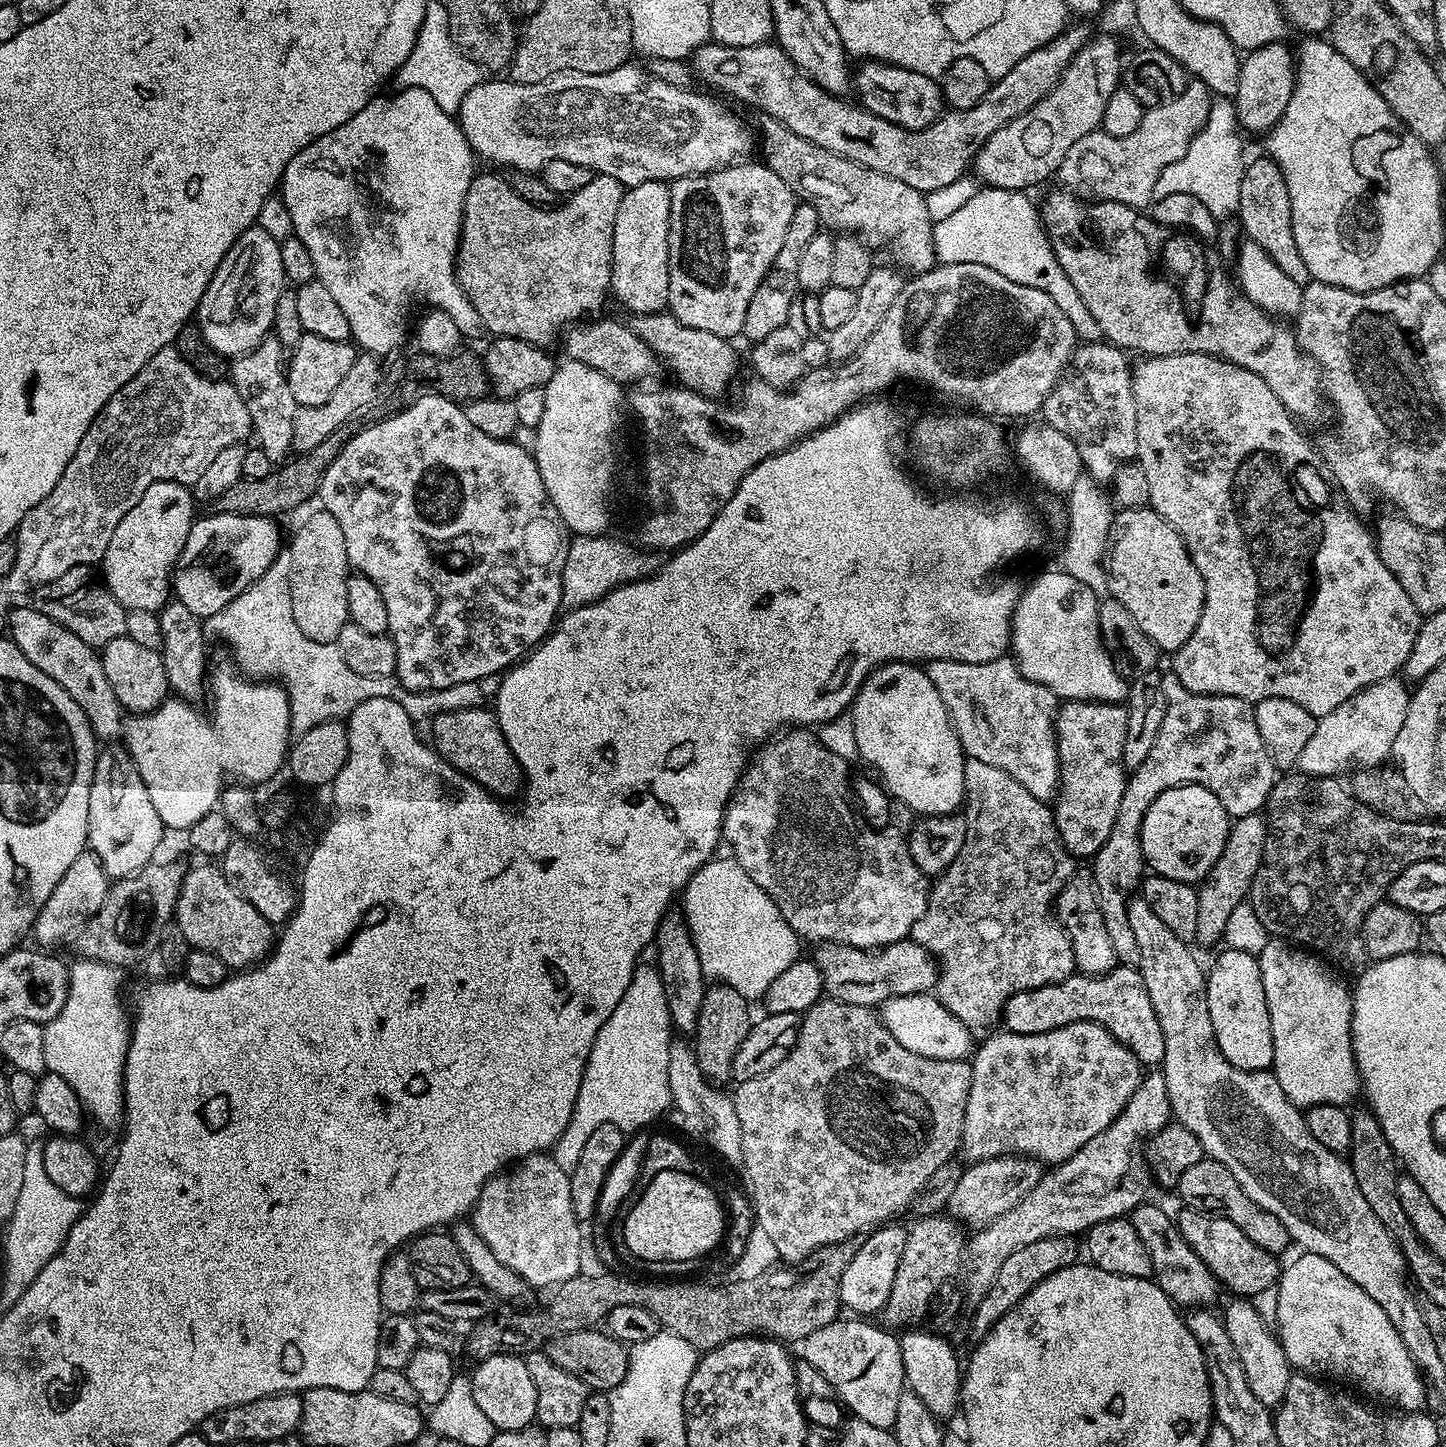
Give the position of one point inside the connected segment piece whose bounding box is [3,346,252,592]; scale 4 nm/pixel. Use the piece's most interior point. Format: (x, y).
(164, 424)

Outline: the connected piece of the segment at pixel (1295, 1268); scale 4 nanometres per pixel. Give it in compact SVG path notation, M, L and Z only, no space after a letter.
M1304 1252L1289 1268L1287 1265L1281 1271L1278 1281L1278 1310L1274 1324L1278 1329L1278 1339L1281 1346L1284 1347L1286 1358L1297 1373L1320 1374L1316 1372L1325 1372L1326 1375L1337 1376L1340 1380L1348 1379L1354 1387L1361 1388L1365 1392L1365 1394L1363 1393L1365 1397L1373 1396L1376 1400L1385 1400L1388 1403L1385 1405L1395 1406L1405 1412L1418 1412L1425 1407L1423 1404L1426 1386L1420 1368L1410 1358L1410 1350L1406 1350L1406 1342L1402 1342L1402 1338L1398 1338L1398 1330L1394 1330L1394 1325L1390 1323L1390 1318L1386 1318L1382 1306L1378 1306L1378 1302L1374 1302L1374 1298L1370 1298L1370 1294L1366 1294L1366 1290L1362 1290L1362 1286L1358 1286L1358 1282L1350 1282L1350 1278L1346 1278L1346 1274L1342 1274L1342 1270L1338 1270L1338 1266L1334 1266L1334 1262L1326 1262L1326 1258L1313 1252Z

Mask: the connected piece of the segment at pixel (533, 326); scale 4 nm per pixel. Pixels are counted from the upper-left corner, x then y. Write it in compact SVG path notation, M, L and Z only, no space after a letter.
M596 174L586 186L565 195L560 205L537 206L518 195L503 175L473 175L464 199L460 245L456 247L456 281L493 337L509 336L548 350L573 322L599 313L596 311L610 296L614 214L618 214L625 191L618 178Z

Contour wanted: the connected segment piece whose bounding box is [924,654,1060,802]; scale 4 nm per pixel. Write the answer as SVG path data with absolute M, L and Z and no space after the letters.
M1008 654L977 664L953 659L929 660L924 669L942 697L965 757L1006 770L1034 798L1051 801L1060 787L1054 723L1058 697L1046 686L1026 679Z

